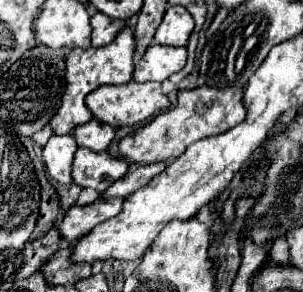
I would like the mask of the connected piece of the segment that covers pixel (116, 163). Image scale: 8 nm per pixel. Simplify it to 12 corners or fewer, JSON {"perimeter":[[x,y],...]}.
{"perimeter":[[80,147],[76,185],[104,193],[128,173],[128,161]]}

